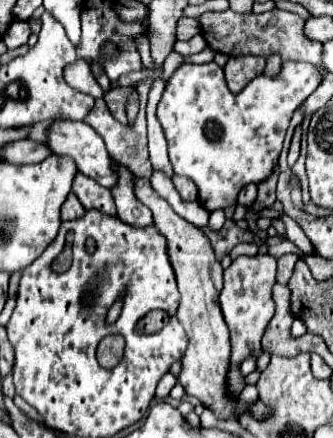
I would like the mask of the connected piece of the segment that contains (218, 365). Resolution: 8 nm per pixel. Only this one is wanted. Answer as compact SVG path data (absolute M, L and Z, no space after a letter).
M135 175L135 197L153 211L153 221L159 233L167 239L167 255L171 257L171 267L175 269L175 279L179 285L181 301L177 317L185 327L189 345L181 357L179 383L187 395L197 397L213 413L225 409L225 419L239 419L243 411L237 411L237 397L231 397L227 391L227 373L229 373L229 331L219 309L219 291L223 289L223 267L217 261L209 239L205 233L179 217L171 205L159 197L151 183L145 177Z

